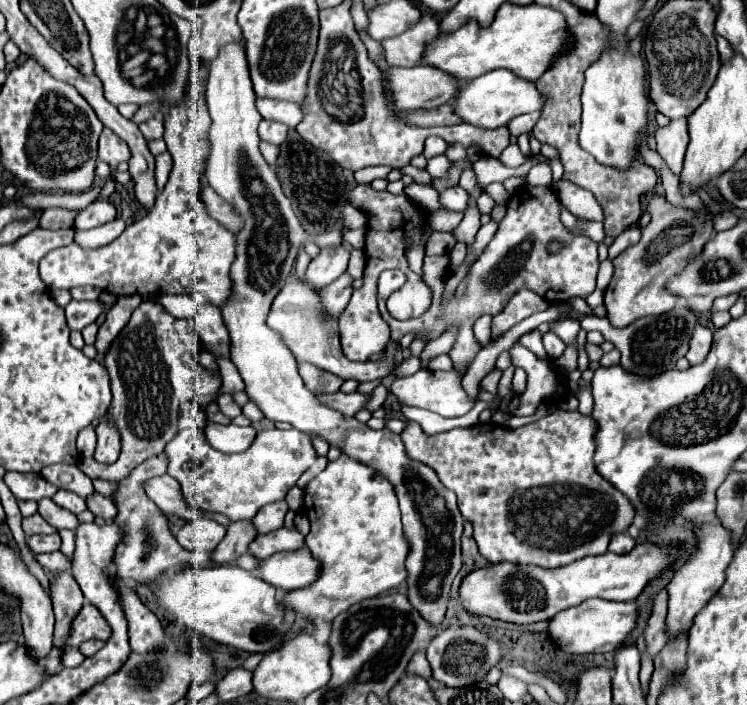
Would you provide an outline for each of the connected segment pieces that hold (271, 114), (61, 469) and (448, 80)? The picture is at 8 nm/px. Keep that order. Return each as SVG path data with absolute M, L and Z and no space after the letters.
M258 98L256 102L260 114L266 120L282 122L288 128L296 128L302 122L302 108L294 102L284 102L284 100L268 100L268 98Z
M52 464L52 466L44 468L40 474L44 480L50 480L50 484L54 484L56 488L70 490L82 498L86 498L94 490L92 480L78 466Z
M428 64L414 68L390 68L388 86L394 108L398 110L438 108L452 102L460 90L460 82L452 74Z

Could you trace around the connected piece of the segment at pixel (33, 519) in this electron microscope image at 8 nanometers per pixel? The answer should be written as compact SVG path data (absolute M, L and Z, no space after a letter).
M32 514L28 518L22 518L22 530L26 532L26 536L32 536L32 534L52 534L52 532L56 532L48 522L44 522L44 518L40 514Z

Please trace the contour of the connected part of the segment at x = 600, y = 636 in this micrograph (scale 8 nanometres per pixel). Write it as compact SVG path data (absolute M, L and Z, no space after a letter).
M592 598L578 606L572 606L568 610L558 612L550 620L550 636L556 644L568 654L586 654L586 652L612 652L620 648L626 638L636 628L638 620L638 606L636 602L612 602L612 600L600 600Z

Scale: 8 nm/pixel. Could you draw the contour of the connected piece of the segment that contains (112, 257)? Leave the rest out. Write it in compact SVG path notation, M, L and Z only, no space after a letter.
M192 58L192 80L182 98L182 102L174 108L172 114L164 118L164 142L168 152L172 154L174 166L166 188L156 196L152 210L138 222L126 226L126 230L110 244L100 248L82 248L78 244L68 244L58 250L48 252L40 260L40 277L50 290L56 288L76 288L76 286L96 286L114 296L162 296L162 294L196 294L200 300L224 306L228 294L232 294L230 286L230 266L236 258L236 238L230 230L224 230L222 224L216 224L206 212L200 200L200 176L206 168L208 140L206 132L210 126L210 116L206 108L206 82L208 82L208 64Z

